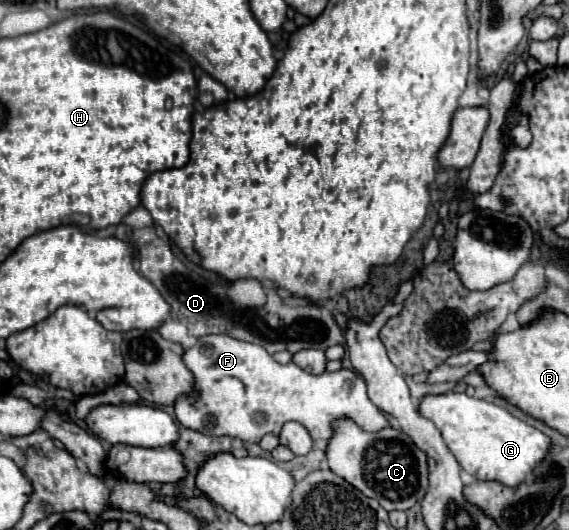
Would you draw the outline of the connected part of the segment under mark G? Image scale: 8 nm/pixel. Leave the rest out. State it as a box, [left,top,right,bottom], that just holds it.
[418,392,550,486]

